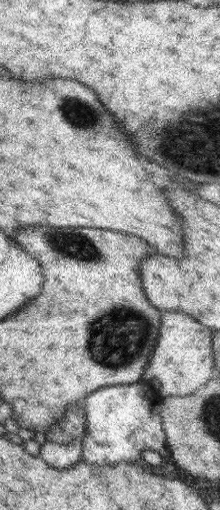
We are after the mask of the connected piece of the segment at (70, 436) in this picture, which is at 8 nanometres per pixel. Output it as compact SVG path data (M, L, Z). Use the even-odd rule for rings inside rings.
M82 403L69 405L57 424L45 431L48 440L59 444L69 444L73 439L81 441L84 433L86 433L85 409Z

